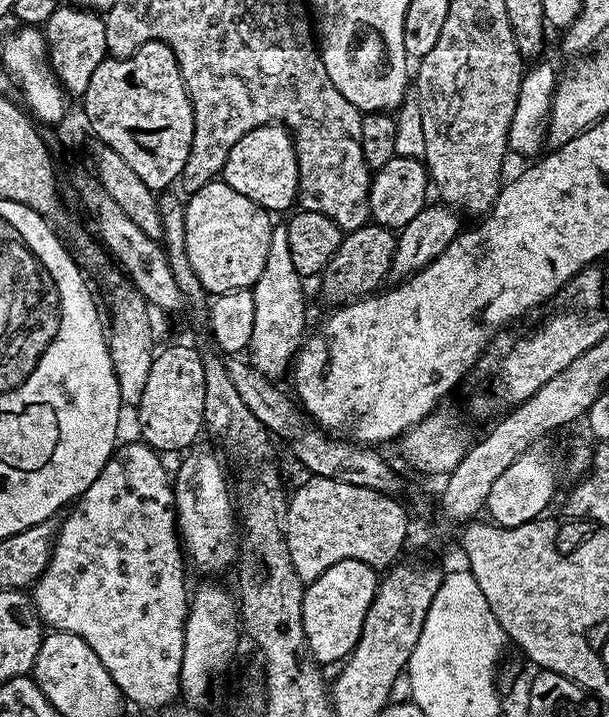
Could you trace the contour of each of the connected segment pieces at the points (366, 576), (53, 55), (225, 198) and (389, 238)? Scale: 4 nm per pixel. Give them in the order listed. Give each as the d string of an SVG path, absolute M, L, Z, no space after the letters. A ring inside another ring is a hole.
M347 560L326 570L305 587L302 626L308 638L308 651L317 665L339 665L351 652L362 634L366 614L376 597L378 572L366 562Z
M62 4L42 25L42 35L48 51L49 65L56 73L67 95L83 97L91 75L107 59L106 28L103 17L85 8Z
M223 179L211 180L186 200L188 218L188 247L190 266L198 274L205 293L219 294L251 288L266 266L266 254L270 250L270 238L274 227L273 217L262 206L250 202L238 190L230 190Z
M375 222L363 224L358 230L347 233L338 246L334 258L324 267L319 277L320 292L328 306L339 306L375 293L383 280L389 279L389 272L397 263L396 236L393 229Z

